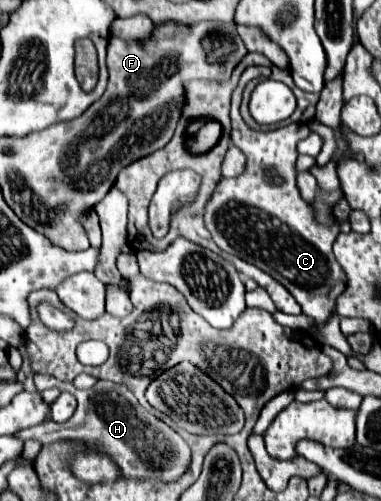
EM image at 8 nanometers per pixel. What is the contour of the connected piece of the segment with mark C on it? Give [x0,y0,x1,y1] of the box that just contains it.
[204,65,346,325]

